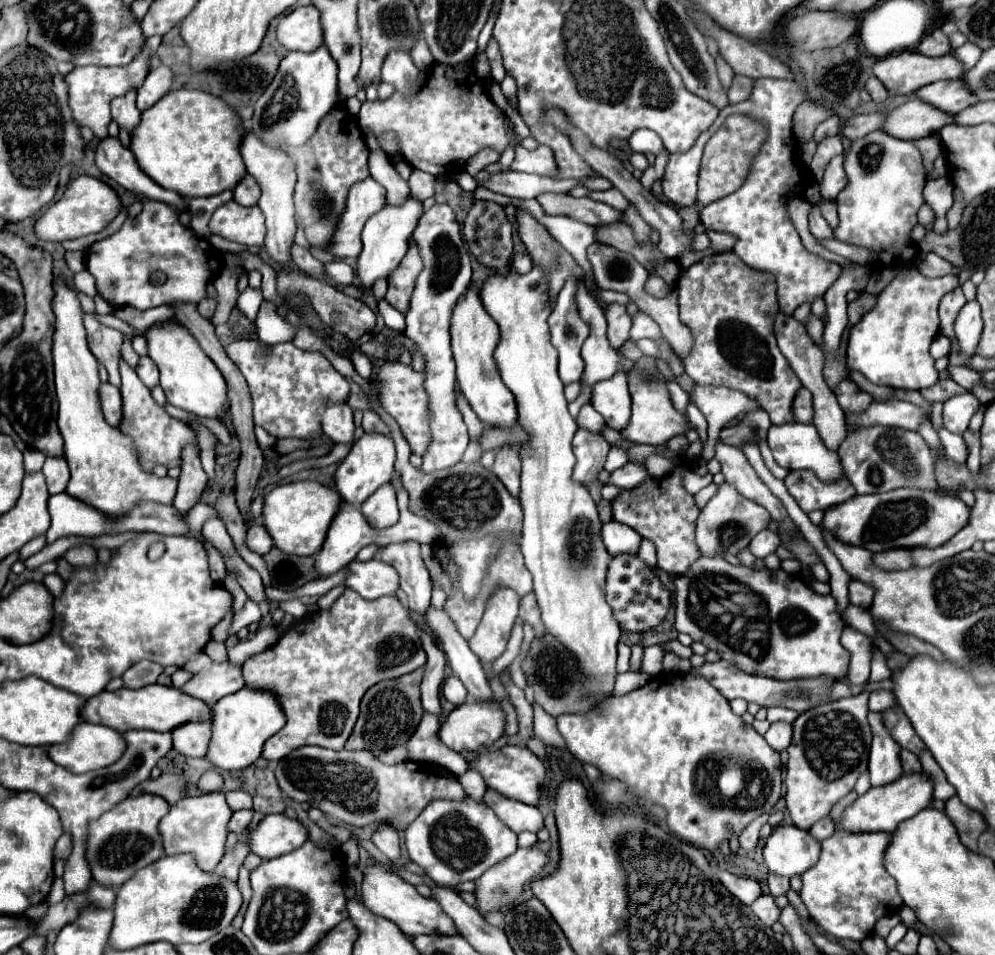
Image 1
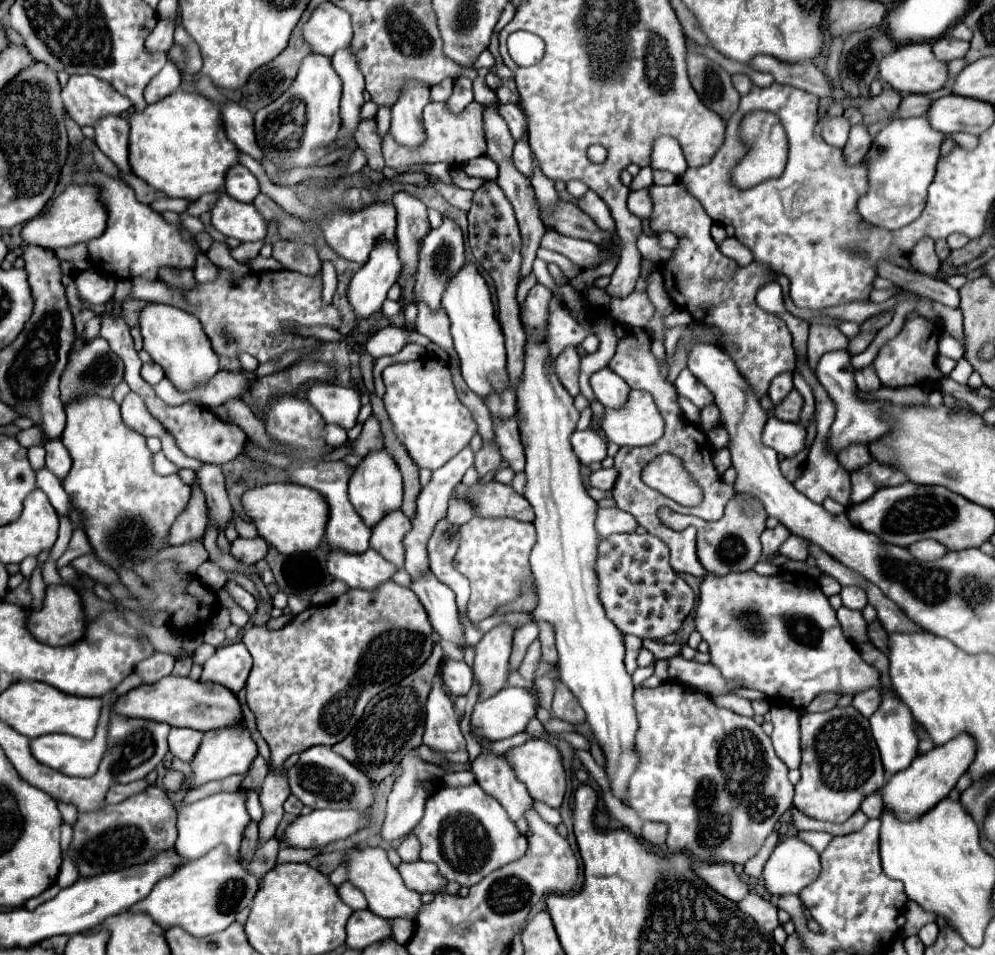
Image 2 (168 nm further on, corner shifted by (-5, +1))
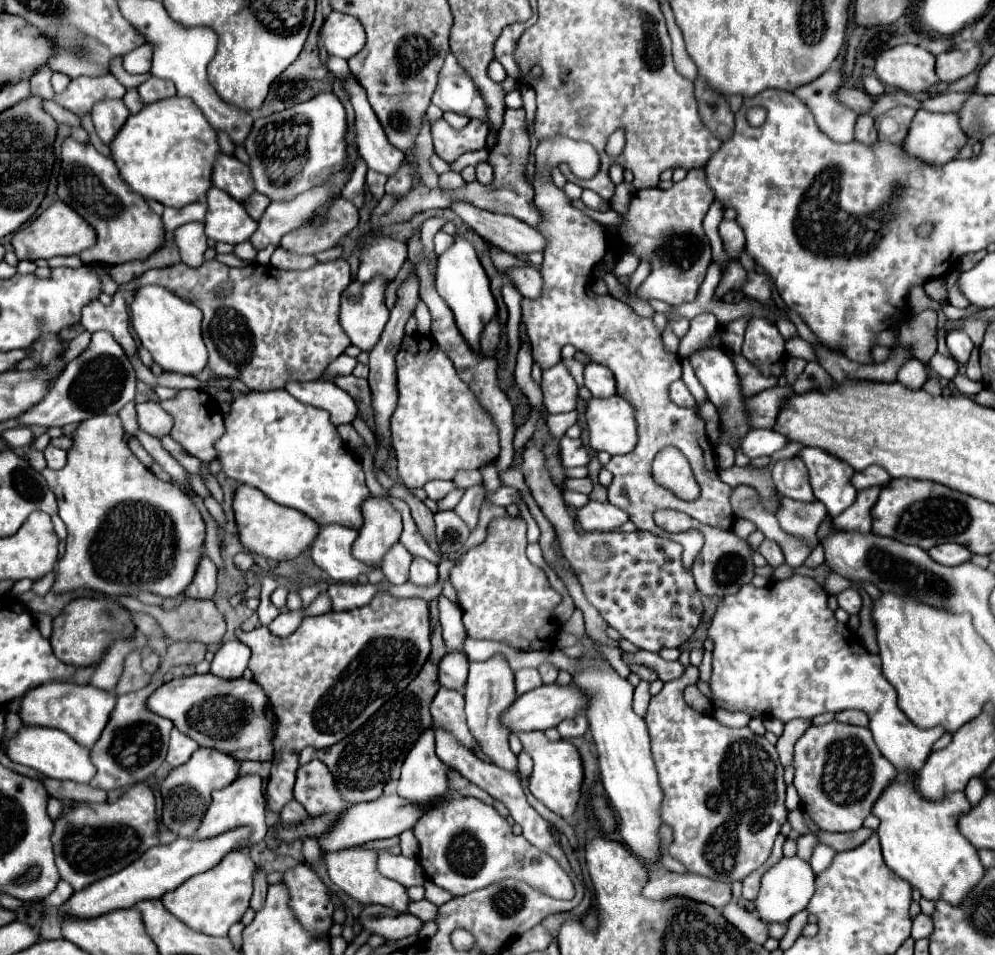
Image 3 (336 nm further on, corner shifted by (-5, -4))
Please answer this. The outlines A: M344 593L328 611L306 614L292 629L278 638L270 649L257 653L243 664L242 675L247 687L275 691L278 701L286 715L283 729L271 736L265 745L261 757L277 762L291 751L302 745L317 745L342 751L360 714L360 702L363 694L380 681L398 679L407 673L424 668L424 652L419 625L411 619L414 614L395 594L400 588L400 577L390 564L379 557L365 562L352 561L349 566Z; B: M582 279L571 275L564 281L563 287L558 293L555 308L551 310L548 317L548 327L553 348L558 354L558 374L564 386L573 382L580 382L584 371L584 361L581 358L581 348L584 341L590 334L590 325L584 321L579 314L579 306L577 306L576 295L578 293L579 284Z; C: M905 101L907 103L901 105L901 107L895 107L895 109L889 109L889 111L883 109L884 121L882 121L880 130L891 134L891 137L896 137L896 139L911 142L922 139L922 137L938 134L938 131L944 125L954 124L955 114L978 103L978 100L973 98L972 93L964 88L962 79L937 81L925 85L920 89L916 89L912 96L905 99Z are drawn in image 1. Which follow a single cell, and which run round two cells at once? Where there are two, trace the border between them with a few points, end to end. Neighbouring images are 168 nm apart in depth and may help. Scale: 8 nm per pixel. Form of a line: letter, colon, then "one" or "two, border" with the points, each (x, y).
A: two, border (346, 587), (349, 586), (360, 596), (367, 599), (386, 595), (394, 596)
B: one
C: two, border (911, 97), (927, 102), (953, 116)

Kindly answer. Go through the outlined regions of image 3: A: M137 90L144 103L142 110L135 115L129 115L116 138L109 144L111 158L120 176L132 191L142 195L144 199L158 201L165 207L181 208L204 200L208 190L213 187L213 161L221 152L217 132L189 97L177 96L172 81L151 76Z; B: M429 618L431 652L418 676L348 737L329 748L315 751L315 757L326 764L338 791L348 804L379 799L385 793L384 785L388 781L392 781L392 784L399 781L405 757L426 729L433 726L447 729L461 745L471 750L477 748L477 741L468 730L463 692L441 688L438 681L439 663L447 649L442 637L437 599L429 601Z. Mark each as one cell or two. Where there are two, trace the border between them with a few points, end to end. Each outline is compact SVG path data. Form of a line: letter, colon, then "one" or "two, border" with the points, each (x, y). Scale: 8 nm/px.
A: two, border (176, 96), (168, 96), (144, 104)
B: two, border (441, 688), (435, 693), (429, 706), (433, 725)

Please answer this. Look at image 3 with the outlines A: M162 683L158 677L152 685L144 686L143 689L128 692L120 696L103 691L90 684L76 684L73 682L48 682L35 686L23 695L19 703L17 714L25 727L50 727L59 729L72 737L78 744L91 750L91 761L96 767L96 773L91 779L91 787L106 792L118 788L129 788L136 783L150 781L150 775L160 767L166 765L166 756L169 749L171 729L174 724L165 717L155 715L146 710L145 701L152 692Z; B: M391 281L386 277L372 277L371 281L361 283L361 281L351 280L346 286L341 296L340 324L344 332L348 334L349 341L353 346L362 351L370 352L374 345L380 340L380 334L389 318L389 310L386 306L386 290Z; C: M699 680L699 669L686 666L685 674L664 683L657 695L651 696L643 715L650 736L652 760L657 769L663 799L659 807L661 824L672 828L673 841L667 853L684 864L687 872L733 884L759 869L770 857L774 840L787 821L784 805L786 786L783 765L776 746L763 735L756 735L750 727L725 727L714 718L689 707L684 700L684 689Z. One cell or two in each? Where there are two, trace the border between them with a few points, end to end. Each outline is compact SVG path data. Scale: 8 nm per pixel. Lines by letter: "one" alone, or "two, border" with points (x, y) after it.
A: two, border (117, 696), (107, 722), (91, 749)
B: one
C: one

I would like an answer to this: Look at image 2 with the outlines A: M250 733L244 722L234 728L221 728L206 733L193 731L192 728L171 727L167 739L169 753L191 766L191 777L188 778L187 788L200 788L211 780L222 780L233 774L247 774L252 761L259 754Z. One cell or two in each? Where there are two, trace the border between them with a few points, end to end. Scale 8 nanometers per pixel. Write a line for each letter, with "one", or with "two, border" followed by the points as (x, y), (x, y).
A: two, border (204, 733), (196, 748), (189, 763)

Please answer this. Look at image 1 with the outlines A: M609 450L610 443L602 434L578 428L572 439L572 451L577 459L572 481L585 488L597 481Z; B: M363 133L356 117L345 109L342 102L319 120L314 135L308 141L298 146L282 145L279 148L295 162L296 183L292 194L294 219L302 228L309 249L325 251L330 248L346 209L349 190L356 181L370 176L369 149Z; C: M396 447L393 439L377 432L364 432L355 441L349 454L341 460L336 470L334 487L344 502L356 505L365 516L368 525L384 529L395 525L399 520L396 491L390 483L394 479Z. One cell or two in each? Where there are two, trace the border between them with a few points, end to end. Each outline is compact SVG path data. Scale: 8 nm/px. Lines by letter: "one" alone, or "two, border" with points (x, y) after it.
A: one
B: one
C: two, border (389, 482), (381, 484), (360, 507)

